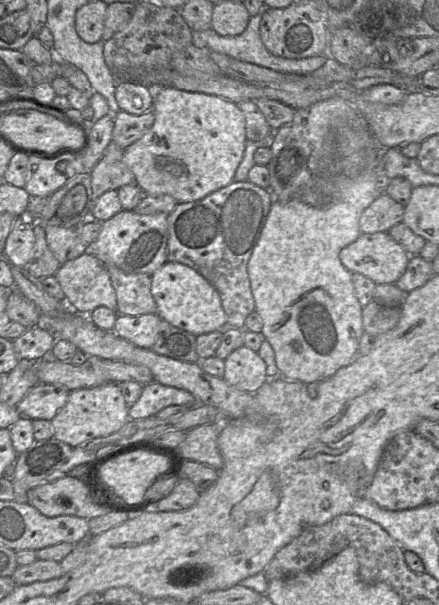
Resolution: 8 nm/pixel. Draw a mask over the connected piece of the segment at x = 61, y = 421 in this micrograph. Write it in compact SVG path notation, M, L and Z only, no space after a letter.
M114 382L70 391L66 404L51 420L53 436L71 446L117 432L129 419L129 411L120 387Z

